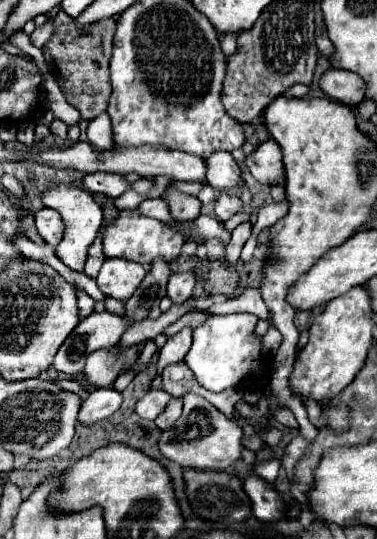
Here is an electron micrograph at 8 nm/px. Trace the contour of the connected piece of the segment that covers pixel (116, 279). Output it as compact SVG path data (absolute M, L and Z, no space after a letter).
M107 258L97 276L97 286L105 296L113 296L125 302L141 284L145 274L147 272L137 262L123 258Z

